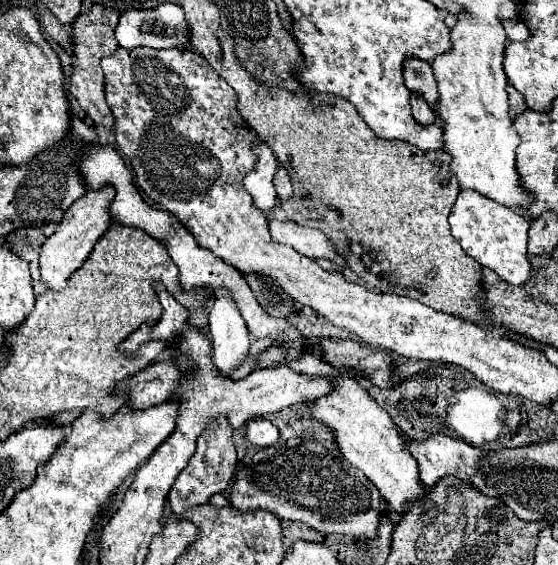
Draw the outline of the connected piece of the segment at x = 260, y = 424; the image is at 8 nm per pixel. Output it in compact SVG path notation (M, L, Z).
M253 419L247 425L247 439L253 445L269 447L279 441L279 429L269 419Z

